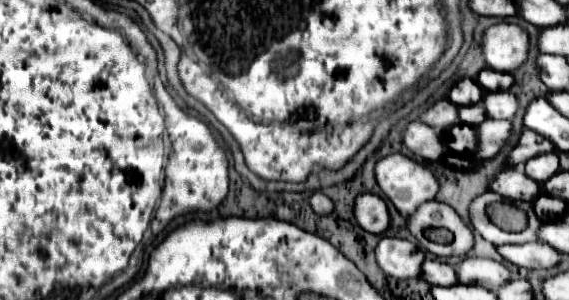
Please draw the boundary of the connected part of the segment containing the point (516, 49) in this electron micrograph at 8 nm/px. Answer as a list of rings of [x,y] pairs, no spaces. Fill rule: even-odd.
[[[513,23],[493,25],[483,35],[483,55],[491,69],[515,71],[529,57],[529,35]]]

